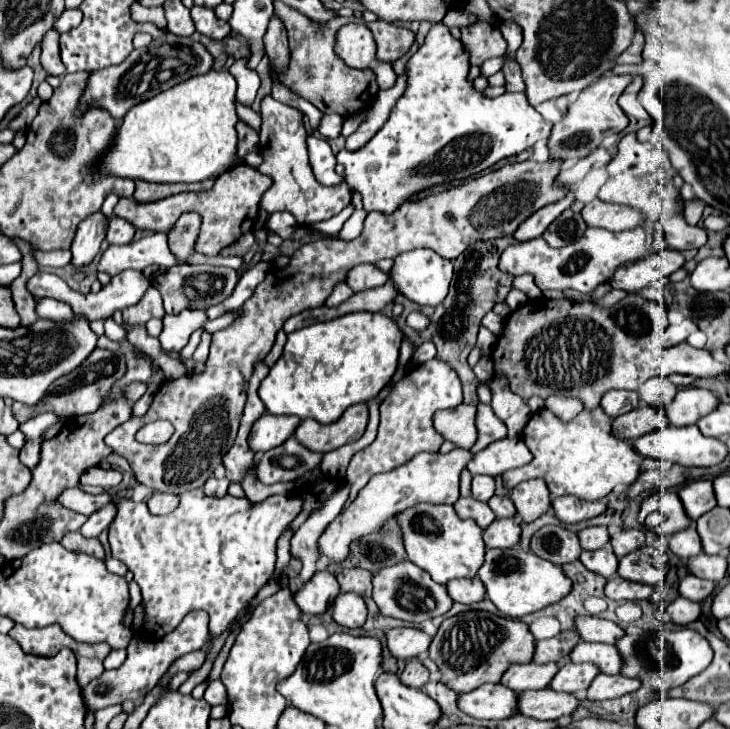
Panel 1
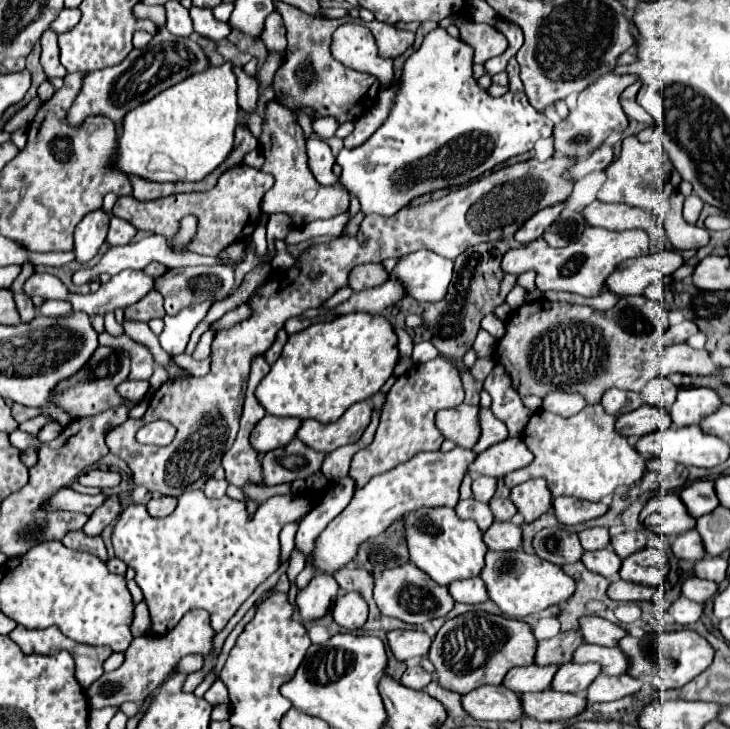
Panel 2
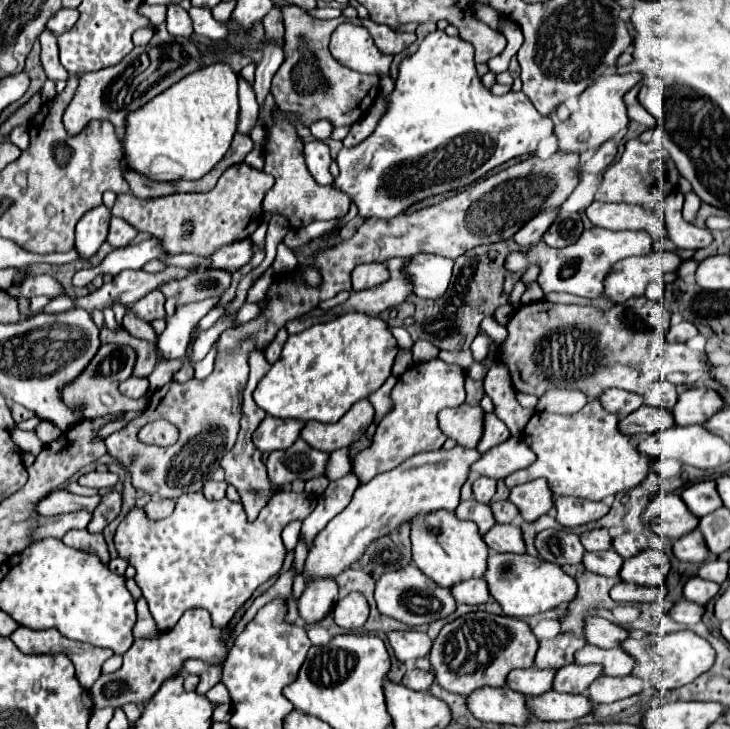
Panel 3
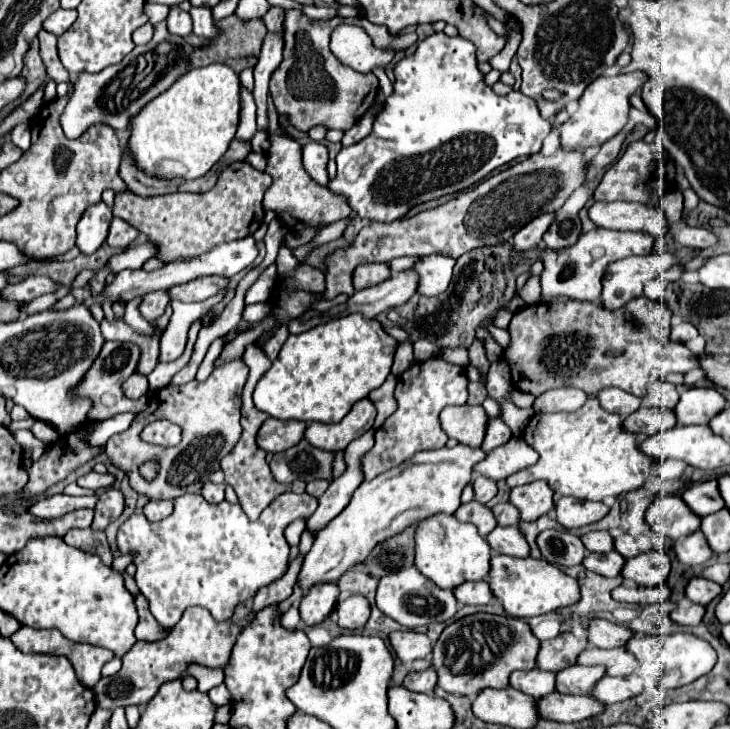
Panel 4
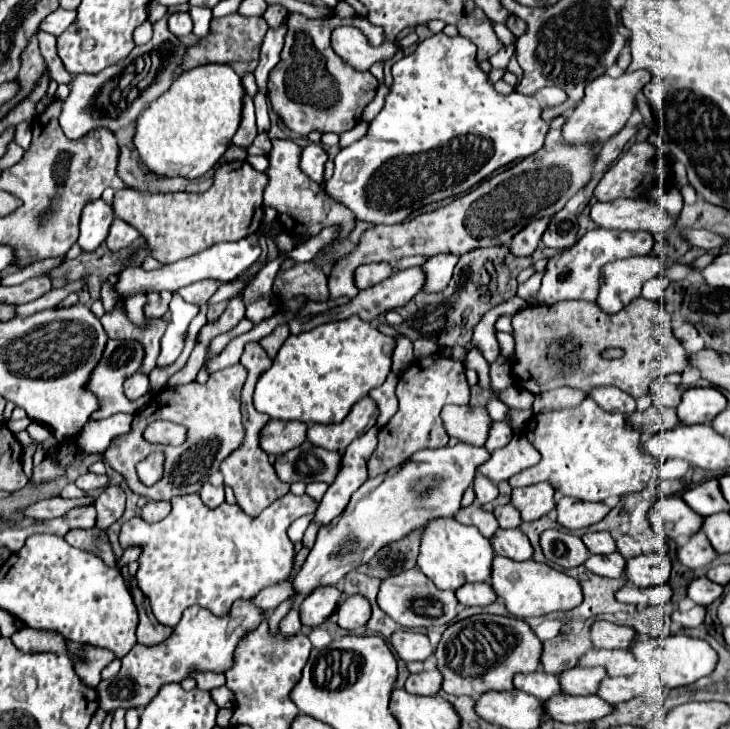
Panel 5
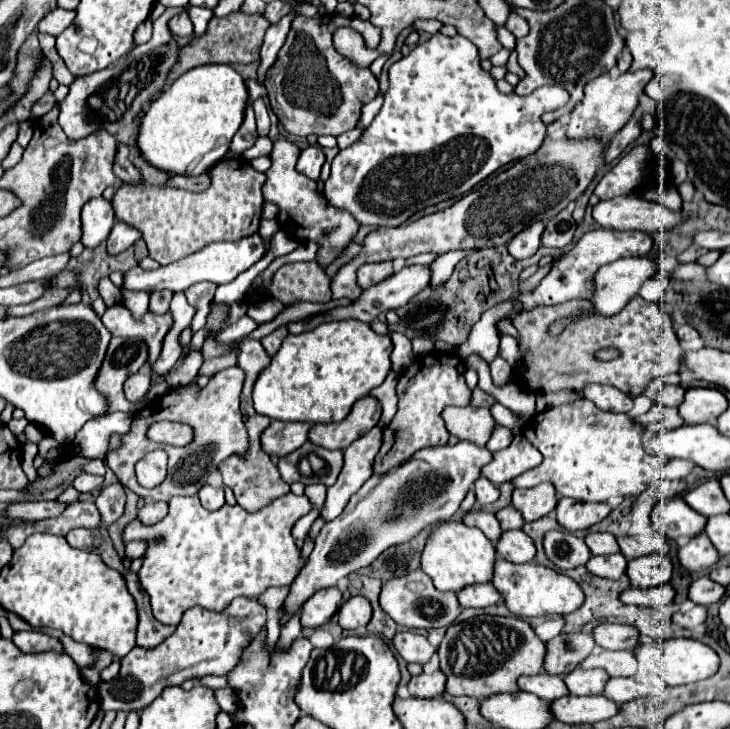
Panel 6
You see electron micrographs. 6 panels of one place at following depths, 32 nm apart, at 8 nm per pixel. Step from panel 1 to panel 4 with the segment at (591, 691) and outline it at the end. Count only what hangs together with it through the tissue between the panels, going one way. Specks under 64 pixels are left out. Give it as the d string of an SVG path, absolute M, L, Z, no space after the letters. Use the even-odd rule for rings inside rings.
M636 674L624 676L624 678L604 676L598 680L596 688L592 688L590 694L596 696L596 700L600 700L602 704L614 704L614 702L628 700L632 696L638 696L642 690L644 686Z

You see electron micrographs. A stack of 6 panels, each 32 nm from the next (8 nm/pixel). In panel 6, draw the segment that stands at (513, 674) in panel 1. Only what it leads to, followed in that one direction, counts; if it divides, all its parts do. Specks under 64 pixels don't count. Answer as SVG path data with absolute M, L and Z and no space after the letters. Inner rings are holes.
M540 672L540 676L520 676L518 688L524 692L532 692L548 702L568 694L568 690L562 682L562 676L552 676L546 672Z

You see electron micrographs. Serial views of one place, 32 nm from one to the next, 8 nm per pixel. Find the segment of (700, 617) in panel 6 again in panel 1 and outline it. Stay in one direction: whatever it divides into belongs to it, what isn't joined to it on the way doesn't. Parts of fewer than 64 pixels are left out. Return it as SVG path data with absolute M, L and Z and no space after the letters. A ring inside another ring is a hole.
M678 596L674 602L668 604L666 612L670 614L672 624L676 624L676 626L686 626L686 624L698 620L698 616L700 616L700 604L698 604L698 602L692 602L692 600L688 600L688 598Z

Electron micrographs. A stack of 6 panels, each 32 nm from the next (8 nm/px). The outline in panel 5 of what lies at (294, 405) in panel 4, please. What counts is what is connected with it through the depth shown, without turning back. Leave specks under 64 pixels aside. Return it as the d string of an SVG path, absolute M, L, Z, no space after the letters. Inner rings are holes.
M358 316L320 324L298 336L290 334L270 370L260 376L254 390L254 406L276 420L300 420L306 424L342 422L358 400L386 380L394 348L394 338Z

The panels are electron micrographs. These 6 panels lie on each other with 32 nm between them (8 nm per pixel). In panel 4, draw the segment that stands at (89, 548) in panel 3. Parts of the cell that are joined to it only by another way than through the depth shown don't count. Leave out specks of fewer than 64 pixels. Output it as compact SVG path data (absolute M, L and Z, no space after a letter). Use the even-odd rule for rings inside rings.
M86 528L86 530L70 530L64 536L64 542L68 546L72 546L72 548L92 552L92 554L100 556L100 560L104 564L108 564L108 566L112 564L112 554L110 554L110 548L108 548L104 532L92 532L90 528Z

